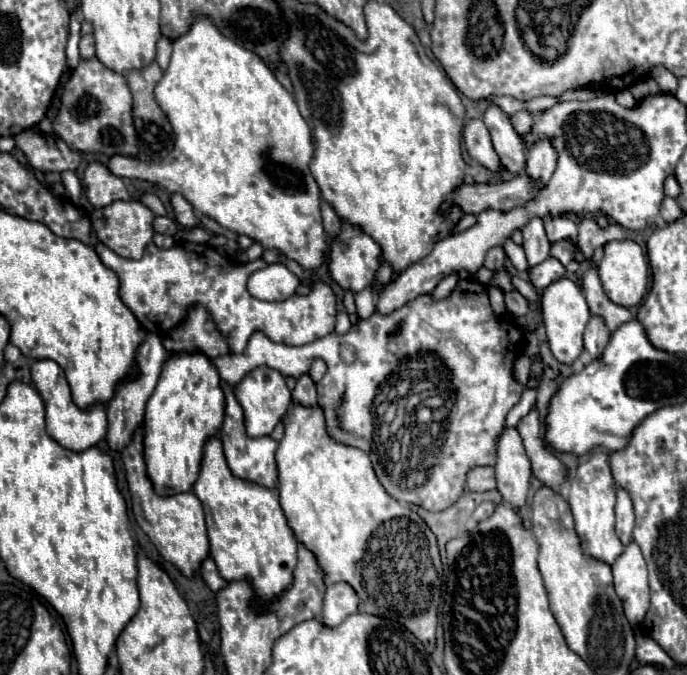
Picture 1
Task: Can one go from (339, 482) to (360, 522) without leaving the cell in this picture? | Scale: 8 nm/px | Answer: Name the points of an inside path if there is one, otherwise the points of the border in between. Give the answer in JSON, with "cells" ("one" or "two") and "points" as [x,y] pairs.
{"cells":"one","points":[[350,517]]}

